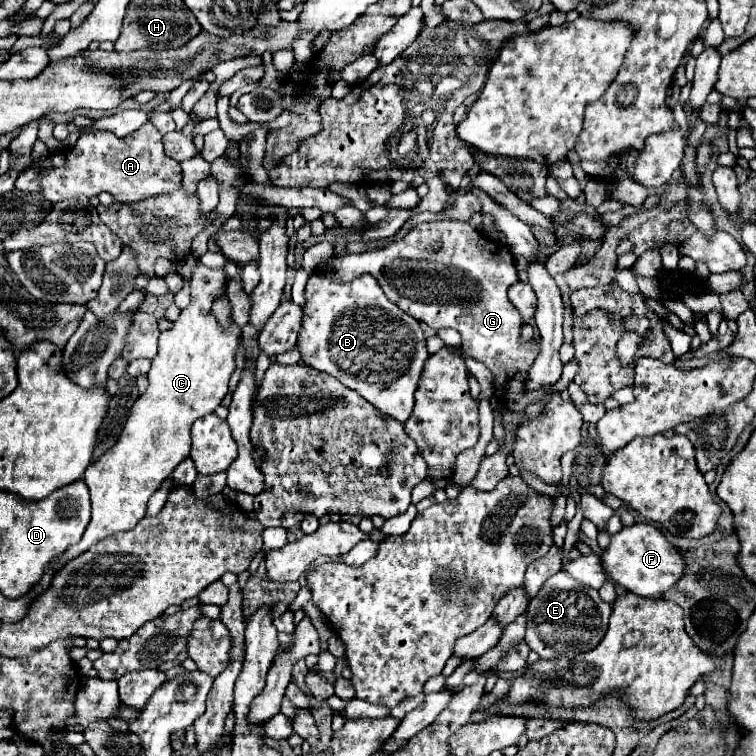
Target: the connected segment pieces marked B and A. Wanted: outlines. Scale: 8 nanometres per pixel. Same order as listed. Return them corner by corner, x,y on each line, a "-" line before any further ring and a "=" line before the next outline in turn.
316,269
308,279
304,297
306,297
306,303
302,307
304,317
298,333
298,351
302,355
302,363
320,369
324,373
330,373
342,385
358,391
376,409
404,423
414,411
416,403
414,395
418,391
418,381
422,377
424,363
430,357
420,321
404,313
392,301
388,301
376,277
372,277
370,273
358,275
348,283
340,283
332,277
332,273
=
146,121
140,129
128,137
116,137
110,131
96,131
82,135
74,147
48,153
46,157
34,159
28,169
24,169
14,187
24,193
42,193
50,203
58,203
66,197
98,197
102,191
114,195
116,201
132,203
152,195
170,193
178,189
182,181
180,163
166,157
162,145
162,133

